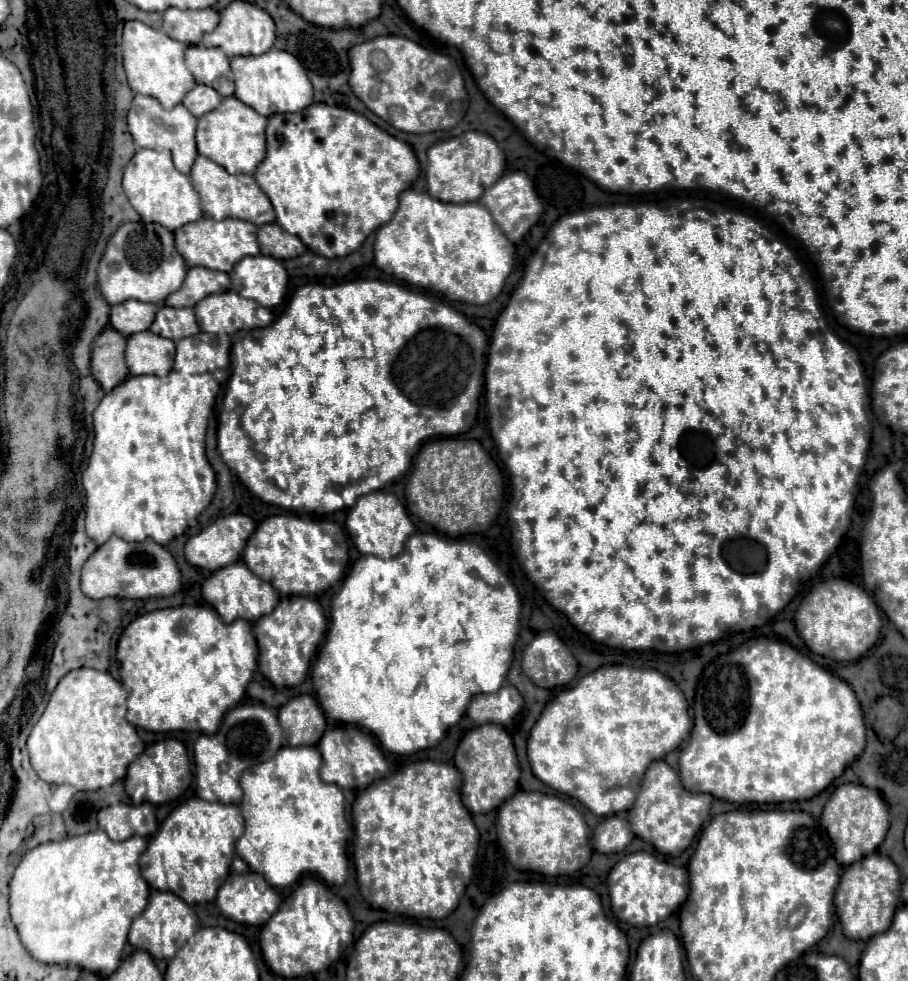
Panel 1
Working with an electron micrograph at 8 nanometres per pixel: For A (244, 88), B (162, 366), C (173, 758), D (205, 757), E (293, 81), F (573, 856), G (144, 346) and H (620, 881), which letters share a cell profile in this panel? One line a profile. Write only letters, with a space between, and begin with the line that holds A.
A E
B G
C
D
F
H

